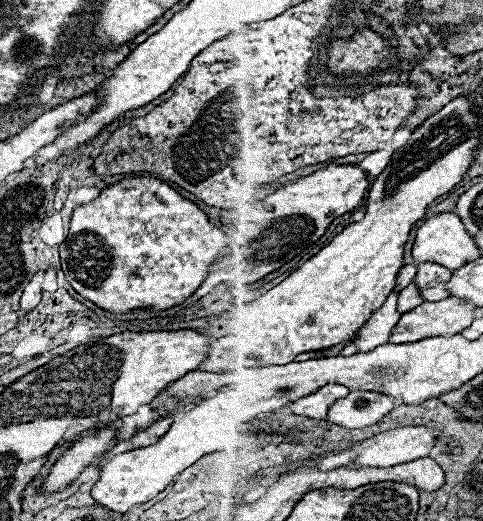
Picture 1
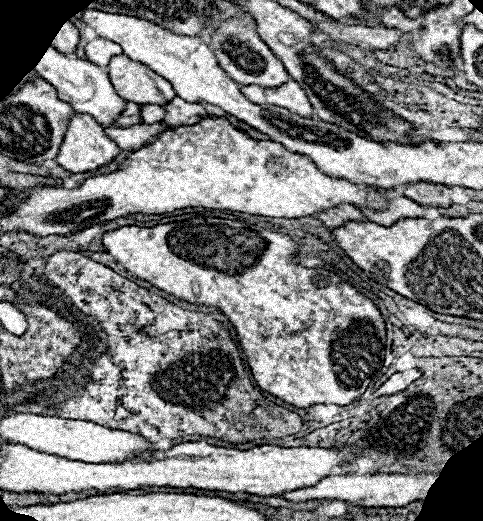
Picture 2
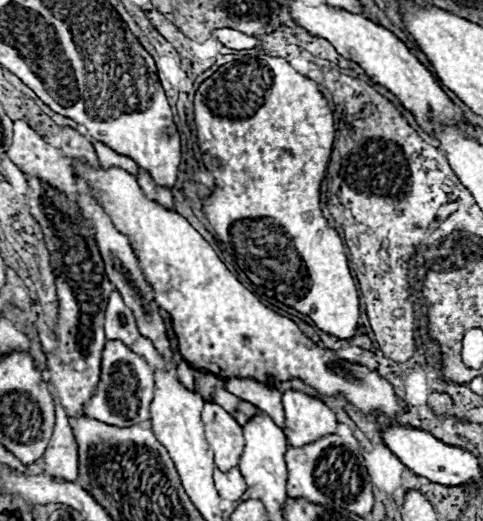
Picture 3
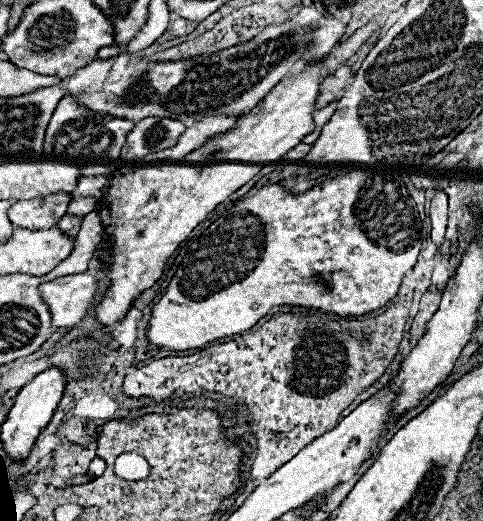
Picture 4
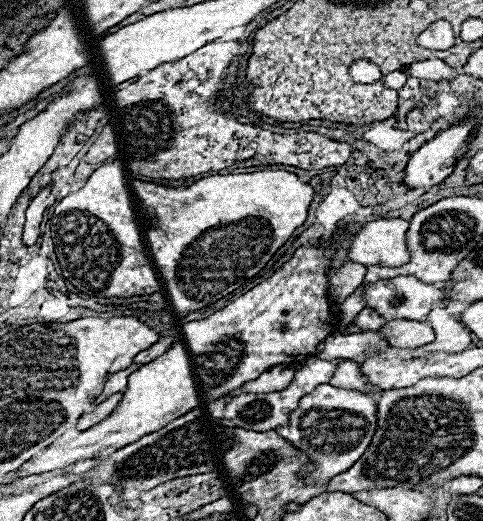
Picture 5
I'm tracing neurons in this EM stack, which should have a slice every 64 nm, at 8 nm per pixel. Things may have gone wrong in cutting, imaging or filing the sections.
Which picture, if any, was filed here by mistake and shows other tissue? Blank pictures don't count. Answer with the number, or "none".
none

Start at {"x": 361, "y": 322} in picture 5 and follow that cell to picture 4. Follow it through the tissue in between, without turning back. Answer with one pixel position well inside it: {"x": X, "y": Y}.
{"x": 69, "y": 225}

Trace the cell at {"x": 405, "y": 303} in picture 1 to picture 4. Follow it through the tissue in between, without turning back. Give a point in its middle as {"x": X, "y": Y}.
{"x": 79, "y": 206}

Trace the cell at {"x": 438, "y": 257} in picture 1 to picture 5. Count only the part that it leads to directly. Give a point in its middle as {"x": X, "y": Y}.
{"x": 382, "y": 243}

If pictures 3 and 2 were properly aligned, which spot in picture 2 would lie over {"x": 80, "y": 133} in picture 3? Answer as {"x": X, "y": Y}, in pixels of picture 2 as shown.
{"x": 447, "y": 213}

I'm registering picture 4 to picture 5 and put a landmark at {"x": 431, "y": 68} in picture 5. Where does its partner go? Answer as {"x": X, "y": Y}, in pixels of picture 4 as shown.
{"x": 68, "y": 483}

